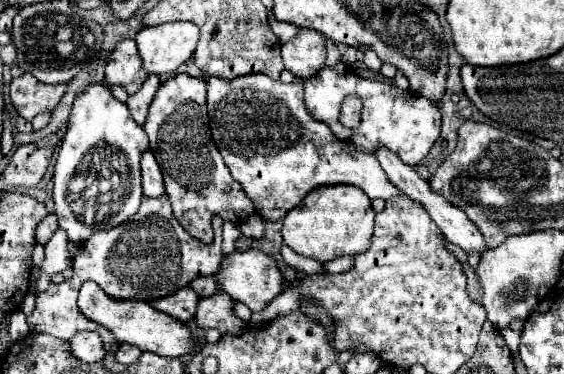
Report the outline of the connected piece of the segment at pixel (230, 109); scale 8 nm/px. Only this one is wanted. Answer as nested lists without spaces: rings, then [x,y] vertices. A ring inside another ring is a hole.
[[[253,73],[237,79],[217,79],[209,77],[209,115],[213,111],[213,141],[223,155],[225,165],[229,167],[235,181],[241,183],[245,195],[253,201],[255,211],[263,217],[265,223],[281,221],[289,209],[299,205],[299,201],[319,185],[355,185],[369,199],[391,199],[399,197],[401,191],[389,181],[385,171],[373,153],[367,153],[353,145],[351,141],[337,139],[333,131],[323,123],[315,121],[303,99],[303,81],[295,79],[293,83],[273,81],[263,73]]]

